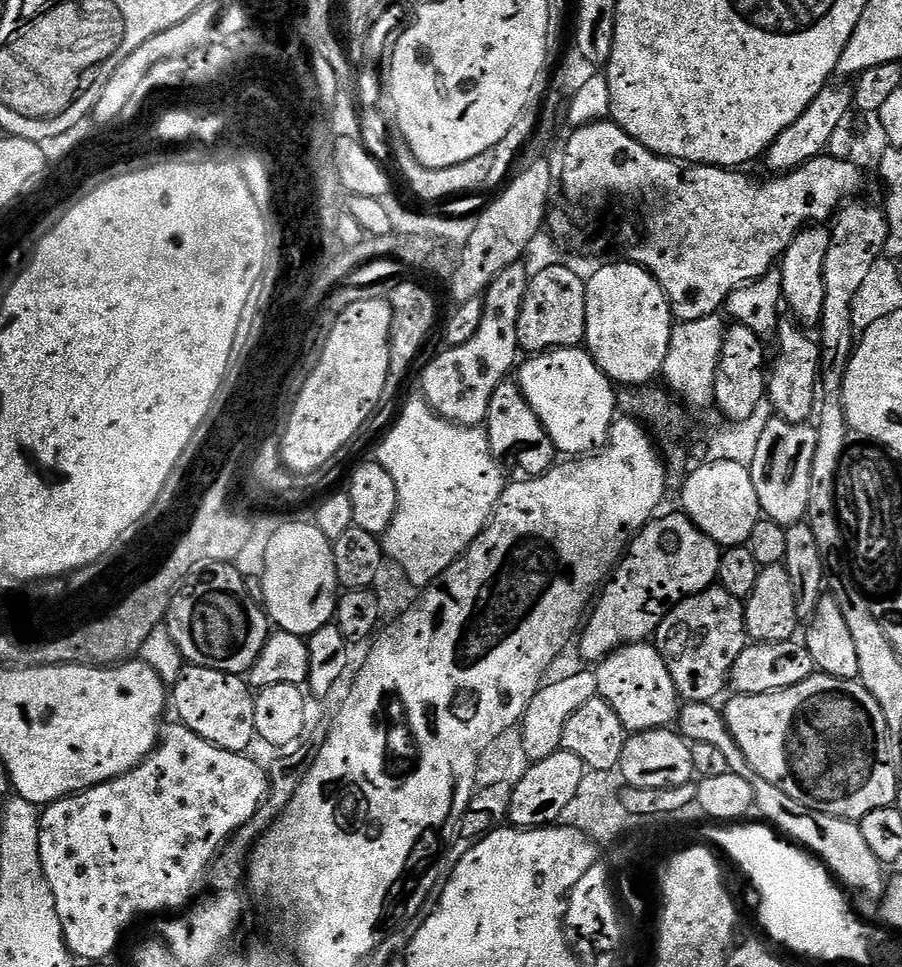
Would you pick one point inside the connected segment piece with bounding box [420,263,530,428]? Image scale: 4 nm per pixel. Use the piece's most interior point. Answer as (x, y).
(459, 384)

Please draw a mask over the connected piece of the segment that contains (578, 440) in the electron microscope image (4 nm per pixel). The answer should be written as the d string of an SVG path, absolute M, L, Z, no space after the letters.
M577 346L575 348L554 348L550 352L529 355L527 359L525 364L523 361L519 365L518 383L526 402L530 402L542 426L546 426L546 434L550 434L557 453L568 458L584 458L603 449L609 443L612 425L618 416L616 413L618 411L617 389L613 381L608 379L608 375L596 365L592 355L583 347Z

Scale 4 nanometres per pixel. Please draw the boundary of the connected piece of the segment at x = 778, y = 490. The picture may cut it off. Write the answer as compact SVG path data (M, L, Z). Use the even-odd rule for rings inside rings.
M779 418L769 419L762 438L758 438L758 454L750 471L754 478L754 494L758 494L761 513L767 519L785 526L801 523L810 506L810 470L814 470L817 429L811 423L791 424Z

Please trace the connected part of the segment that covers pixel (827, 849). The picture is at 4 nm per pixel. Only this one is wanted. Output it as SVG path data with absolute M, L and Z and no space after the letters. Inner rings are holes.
M685 703L681 707L678 717L680 735L692 744L707 742L714 745L717 750L722 750L722 754L726 754L726 759L730 762L730 772L746 778L750 782L750 786L754 786L756 808L765 816L763 819L773 829L779 830L785 837L791 838L797 845L807 849L813 857L823 861L829 873L841 885L849 884L852 888L861 888L868 896L883 897L886 891L886 876L884 880L886 868L878 858L874 858L874 850L870 850L870 846L866 846L866 838L862 838L859 823L810 810L806 806L802 806L802 802L794 802L794 798L790 798L790 794L782 794L782 790L778 790L778 786L766 782L766 778L758 775L746 762L738 742L734 742L734 738L730 734L728 723L724 721L723 711L716 707L715 703Z

